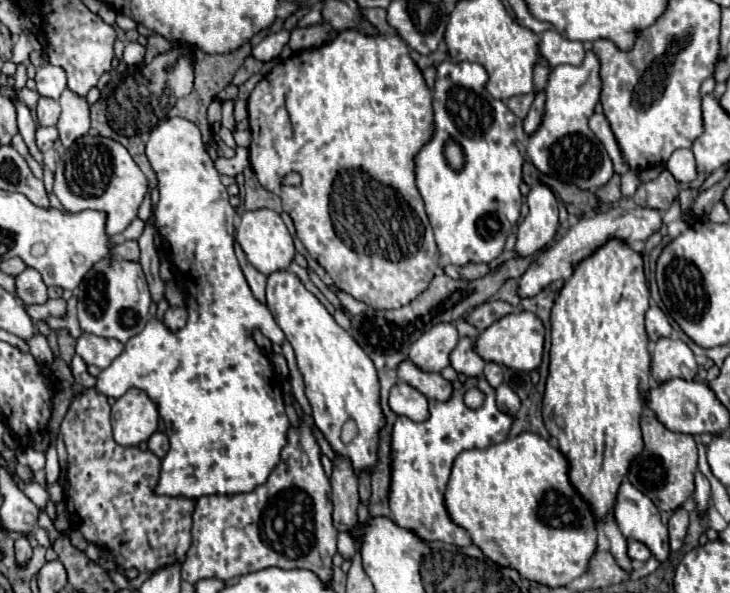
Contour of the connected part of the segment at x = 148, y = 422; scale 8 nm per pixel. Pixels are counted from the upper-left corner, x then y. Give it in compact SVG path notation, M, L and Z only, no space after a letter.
M130 388L112 406L112 432L120 446L138 446L158 428L158 412L146 392Z

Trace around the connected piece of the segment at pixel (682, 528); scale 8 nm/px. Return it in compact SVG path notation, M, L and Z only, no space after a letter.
M680 506L668 522L668 530L670 530L670 548L674 552L678 552L683 546L684 536L688 530L688 510L684 506Z

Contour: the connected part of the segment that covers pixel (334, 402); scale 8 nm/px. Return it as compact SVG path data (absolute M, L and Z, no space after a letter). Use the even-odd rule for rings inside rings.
M278 270L268 276L266 306L294 348L296 362L306 384L306 398L312 406L314 424L326 436L336 454L350 458L356 474L364 468L374 468L378 430L384 424L384 416L380 410L380 384L372 360L358 346L358 342L338 326L322 302L304 288L296 274ZM348 418L354 418L358 436L354 436L352 442L344 444L340 440L340 432L342 424Z

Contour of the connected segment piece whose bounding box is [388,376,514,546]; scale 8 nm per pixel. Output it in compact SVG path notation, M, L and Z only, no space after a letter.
M484 376L470 378L470 386L478 386L484 394L484 406L478 410L466 408L462 396L468 388L468 384L462 384L461 388L454 390L450 400L446 402L428 402L430 418L424 422L414 422L410 418L398 416L392 426L392 442L390 442L390 512L392 520L402 526L418 532L424 540L442 540L448 544L466 546L472 544L472 538L468 532L458 526L444 504L444 490L446 482L452 470L454 458L470 448L476 448L478 444L490 446L494 442L504 442L510 436L514 418L510 414L502 414L496 408L496 392L486 382Z

